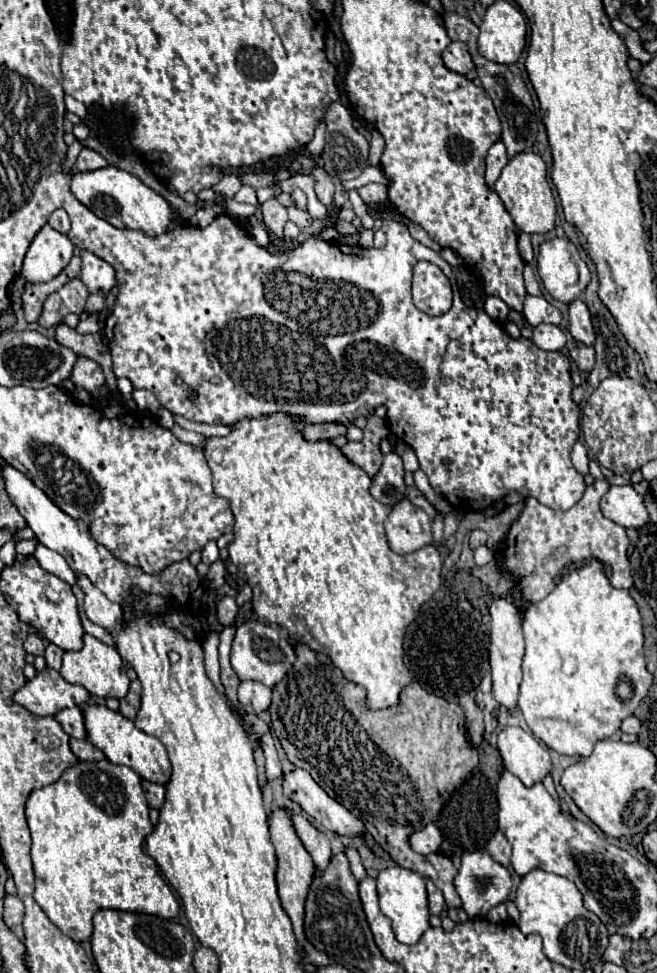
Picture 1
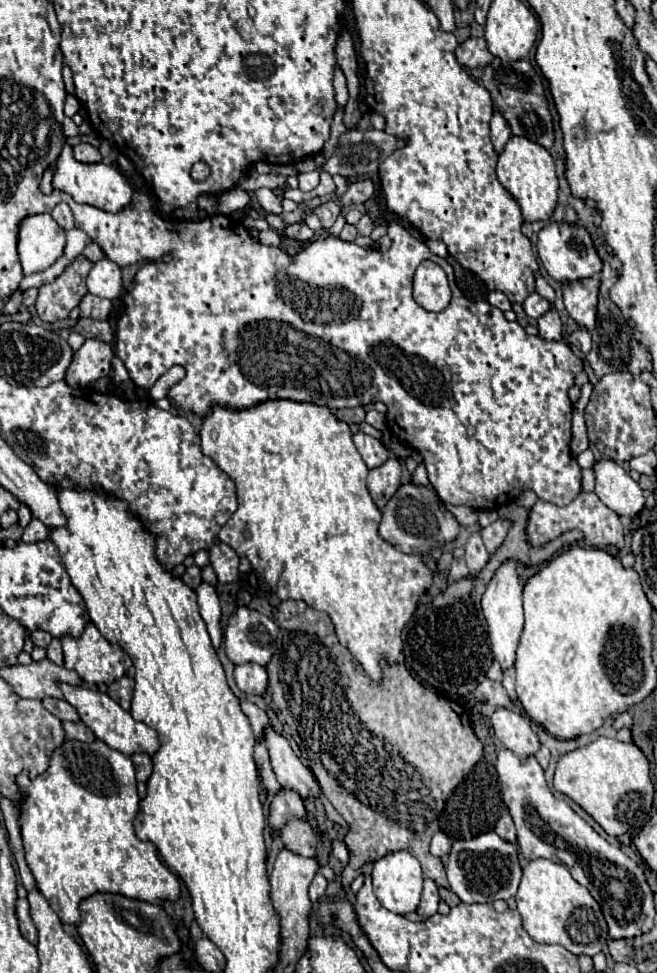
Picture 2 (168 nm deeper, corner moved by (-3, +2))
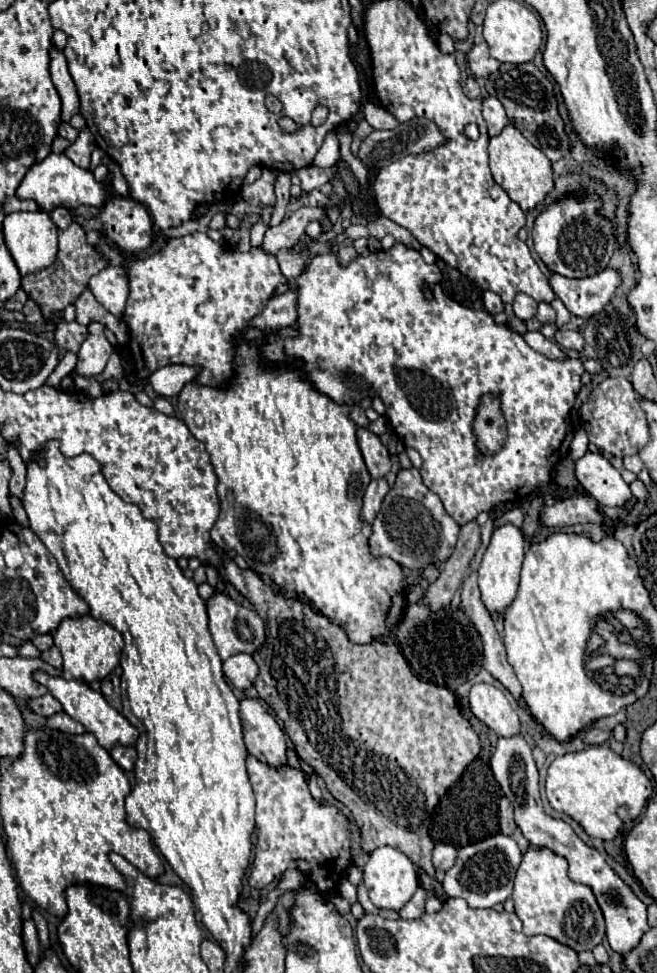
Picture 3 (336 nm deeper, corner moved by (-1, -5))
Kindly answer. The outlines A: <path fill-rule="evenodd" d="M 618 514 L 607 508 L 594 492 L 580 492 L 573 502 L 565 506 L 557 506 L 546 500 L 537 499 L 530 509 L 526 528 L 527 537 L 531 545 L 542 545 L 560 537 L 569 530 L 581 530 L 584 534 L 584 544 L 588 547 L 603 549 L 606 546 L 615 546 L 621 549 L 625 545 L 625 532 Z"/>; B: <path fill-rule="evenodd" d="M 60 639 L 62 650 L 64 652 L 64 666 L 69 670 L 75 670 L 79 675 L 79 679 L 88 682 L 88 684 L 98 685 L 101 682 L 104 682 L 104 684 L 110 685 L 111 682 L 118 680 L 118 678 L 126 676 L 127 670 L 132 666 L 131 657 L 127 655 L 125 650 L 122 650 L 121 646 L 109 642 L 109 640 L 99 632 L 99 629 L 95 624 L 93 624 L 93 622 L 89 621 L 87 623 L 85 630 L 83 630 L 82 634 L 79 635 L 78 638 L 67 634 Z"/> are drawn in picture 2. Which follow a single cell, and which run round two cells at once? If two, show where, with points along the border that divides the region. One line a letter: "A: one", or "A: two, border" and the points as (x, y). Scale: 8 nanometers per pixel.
A: one
B: one

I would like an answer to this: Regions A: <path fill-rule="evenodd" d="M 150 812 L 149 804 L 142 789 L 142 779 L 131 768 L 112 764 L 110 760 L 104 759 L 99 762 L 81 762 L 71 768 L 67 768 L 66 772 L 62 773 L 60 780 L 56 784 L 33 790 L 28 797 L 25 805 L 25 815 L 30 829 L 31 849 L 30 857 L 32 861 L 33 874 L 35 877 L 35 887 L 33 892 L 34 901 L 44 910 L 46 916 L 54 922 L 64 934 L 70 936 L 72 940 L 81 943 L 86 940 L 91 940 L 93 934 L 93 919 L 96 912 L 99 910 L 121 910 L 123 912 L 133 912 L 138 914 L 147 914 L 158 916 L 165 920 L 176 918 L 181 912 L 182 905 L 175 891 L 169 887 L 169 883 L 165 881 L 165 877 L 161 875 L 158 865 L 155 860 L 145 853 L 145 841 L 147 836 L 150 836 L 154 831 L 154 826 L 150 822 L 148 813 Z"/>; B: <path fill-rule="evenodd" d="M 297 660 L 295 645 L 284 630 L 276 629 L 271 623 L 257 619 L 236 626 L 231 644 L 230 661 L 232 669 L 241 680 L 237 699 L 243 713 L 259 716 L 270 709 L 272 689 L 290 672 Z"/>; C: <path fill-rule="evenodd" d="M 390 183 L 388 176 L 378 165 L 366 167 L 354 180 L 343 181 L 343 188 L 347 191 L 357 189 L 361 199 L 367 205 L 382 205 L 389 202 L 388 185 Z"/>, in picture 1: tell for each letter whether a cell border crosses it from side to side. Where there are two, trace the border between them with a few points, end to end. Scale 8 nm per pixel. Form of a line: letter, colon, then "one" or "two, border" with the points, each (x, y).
A: one
B: two, border (241, 681), (247, 679), (259, 681), (271, 689)
C: two, border (387, 186), (384, 183), (375, 181), (365, 183), (357, 189)

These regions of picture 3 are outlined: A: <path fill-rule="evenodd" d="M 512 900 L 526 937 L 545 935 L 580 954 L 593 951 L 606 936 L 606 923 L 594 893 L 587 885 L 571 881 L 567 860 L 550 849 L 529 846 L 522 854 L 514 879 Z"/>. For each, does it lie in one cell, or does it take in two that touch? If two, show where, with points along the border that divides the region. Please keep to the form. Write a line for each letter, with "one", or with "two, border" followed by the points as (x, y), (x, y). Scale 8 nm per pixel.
A: one

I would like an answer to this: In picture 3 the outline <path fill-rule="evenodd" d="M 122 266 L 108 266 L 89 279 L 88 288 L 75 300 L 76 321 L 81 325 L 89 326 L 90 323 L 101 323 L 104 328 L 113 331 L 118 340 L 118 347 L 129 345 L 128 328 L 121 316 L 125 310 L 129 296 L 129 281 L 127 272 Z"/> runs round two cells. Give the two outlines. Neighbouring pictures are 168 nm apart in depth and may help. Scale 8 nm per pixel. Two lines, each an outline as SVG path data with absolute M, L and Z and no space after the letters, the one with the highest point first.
M108 266L89 279L88 291L103 308L116 317L121 317L129 296L127 272L122 266Z
M87 289L75 300L76 321L81 325L89 326L90 323L101 323L104 328L113 331L118 340L118 347L129 345L128 328L121 317L116 317L100 305L93 293Z

